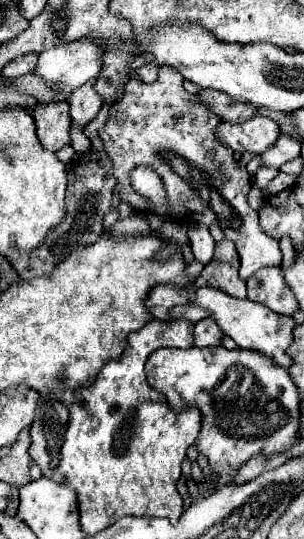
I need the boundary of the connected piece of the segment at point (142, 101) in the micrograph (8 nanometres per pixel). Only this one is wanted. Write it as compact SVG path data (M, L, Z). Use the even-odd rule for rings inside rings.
M163 66L159 68L159 78L155 84L141 84L135 78L125 84L123 98L111 106L109 118L99 130L99 136L113 162L115 178L121 184L119 198L123 202L137 212L143 210L143 198L133 192L129 184L129 172L139 164L155 168L169 196L171 218L189 226L195 222L207 226L219 222L223 226L225 238L233 240L241 258L239 276L241 280L247 280L261 268L281 266L281 250L277 240L263 232L257 212L247 202L247 194L251 190L249 176L245 170L235 170L237 162L233 158L233 150L229 150L217 138L219 124L221 120L207 110L195 94L189 94L183 88L183 76L177 74L177 70ZM211 190L215 190L229 206L229 216L221 218L211 208Z

